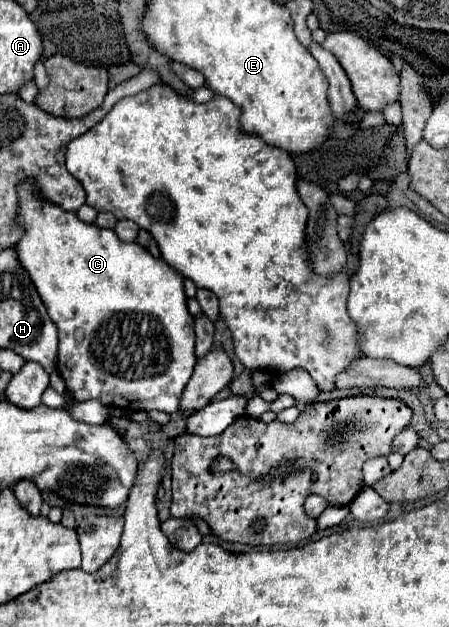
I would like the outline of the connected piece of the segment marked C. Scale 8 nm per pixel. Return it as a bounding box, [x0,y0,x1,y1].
[16,181,196,415]

